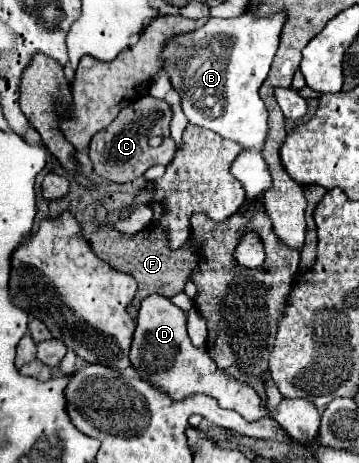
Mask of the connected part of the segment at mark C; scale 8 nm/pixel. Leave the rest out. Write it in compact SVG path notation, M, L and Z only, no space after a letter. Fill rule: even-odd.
M143 96L125 110L101 132L97 132L89 144L89 158L93 162L95 174L113 180L113 182L131 182L155 164L169 164L175 154L175 142L169 136L169 120L171 110L165 100L157 100L151 96ZM161 136L161 146L149 146L149 138Z

